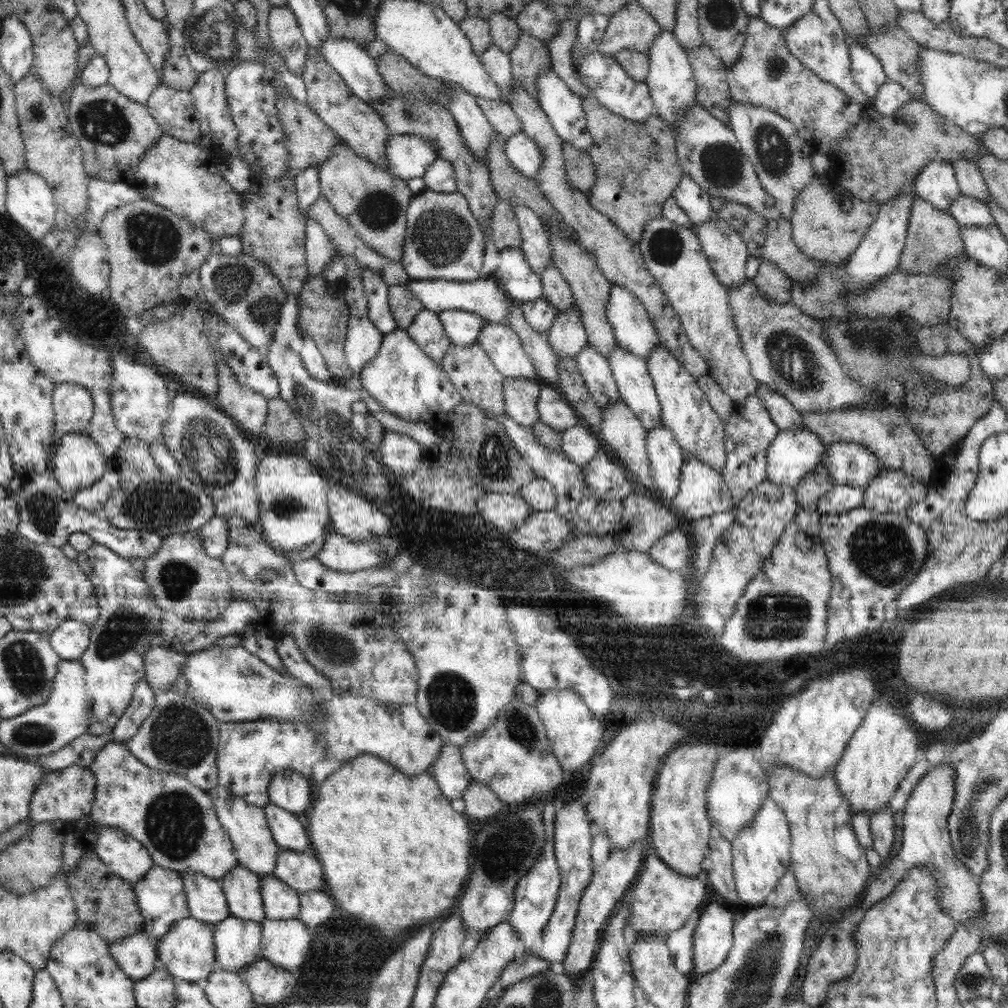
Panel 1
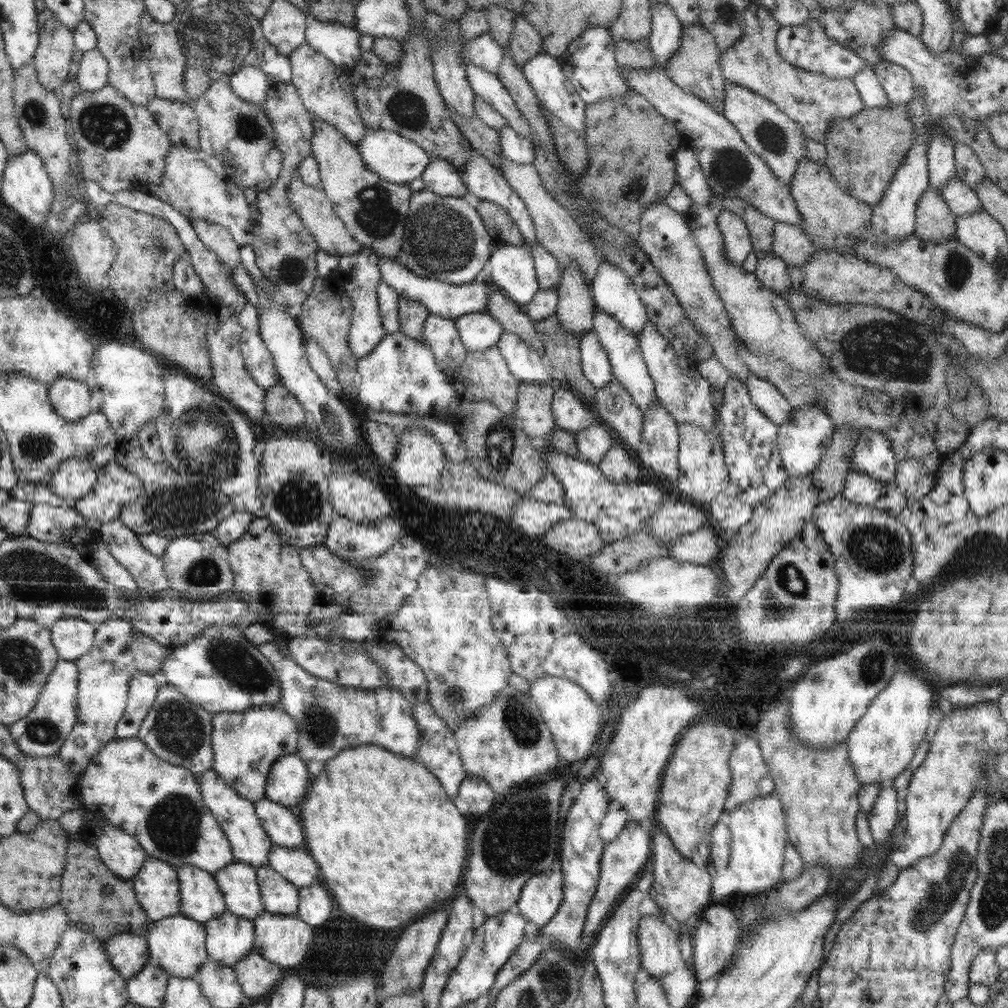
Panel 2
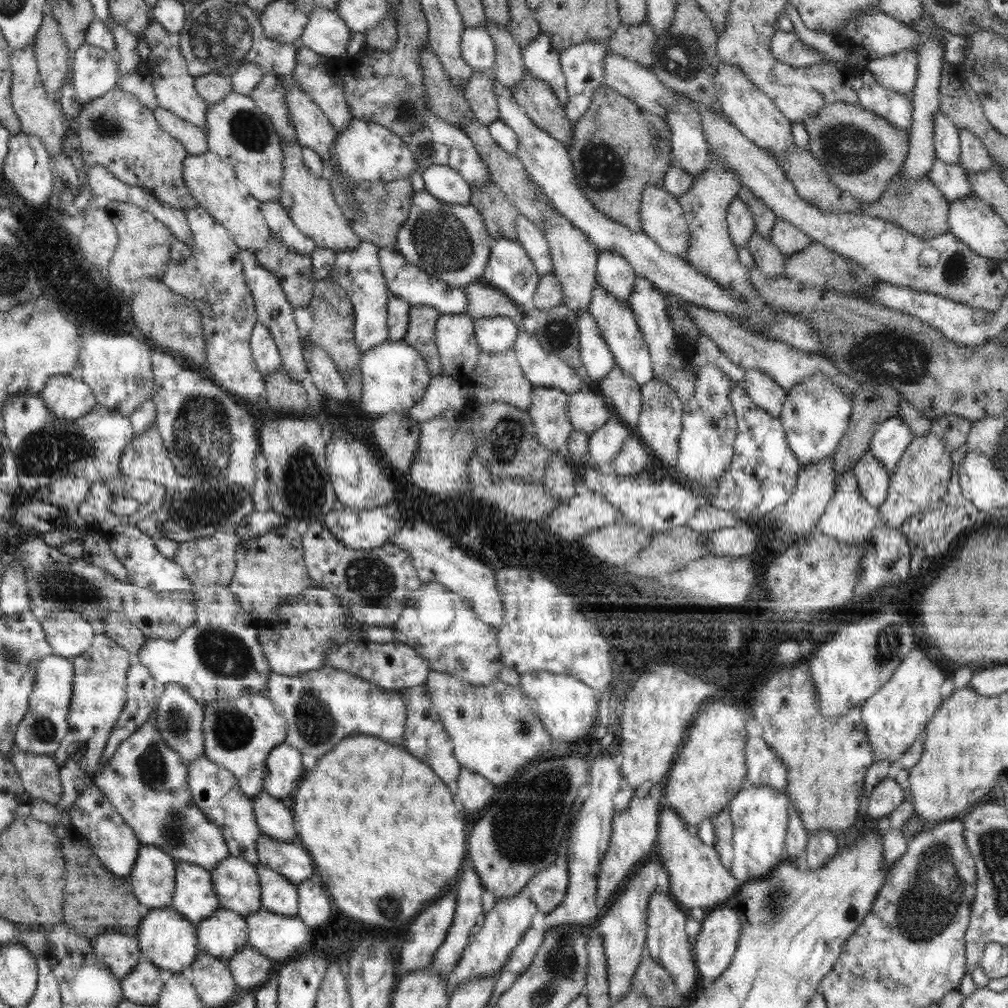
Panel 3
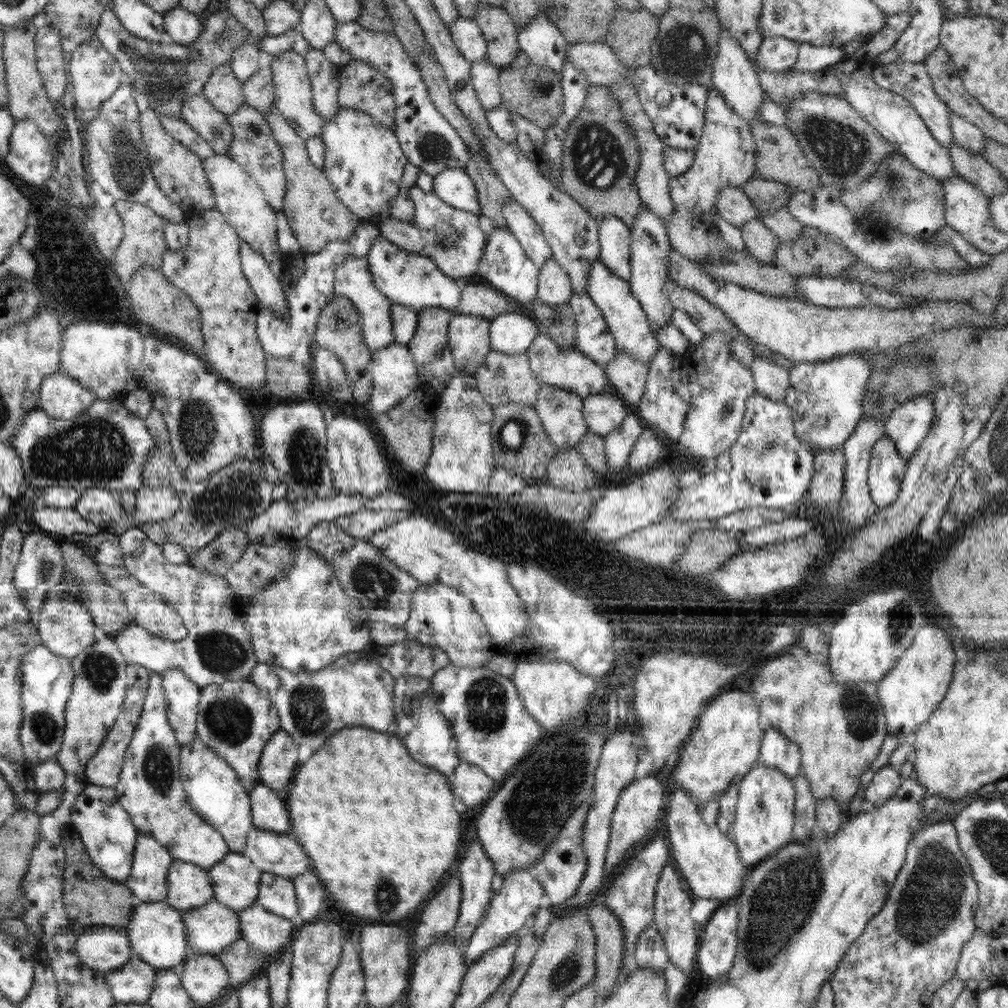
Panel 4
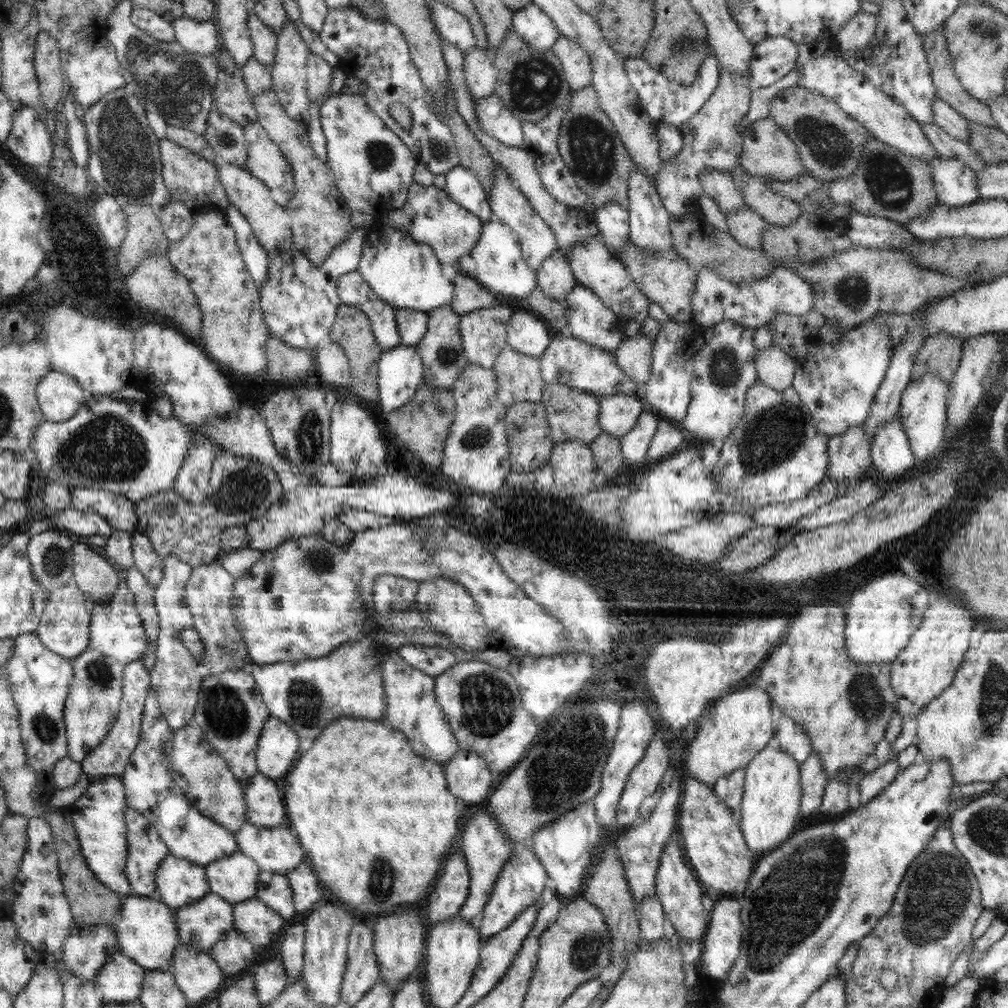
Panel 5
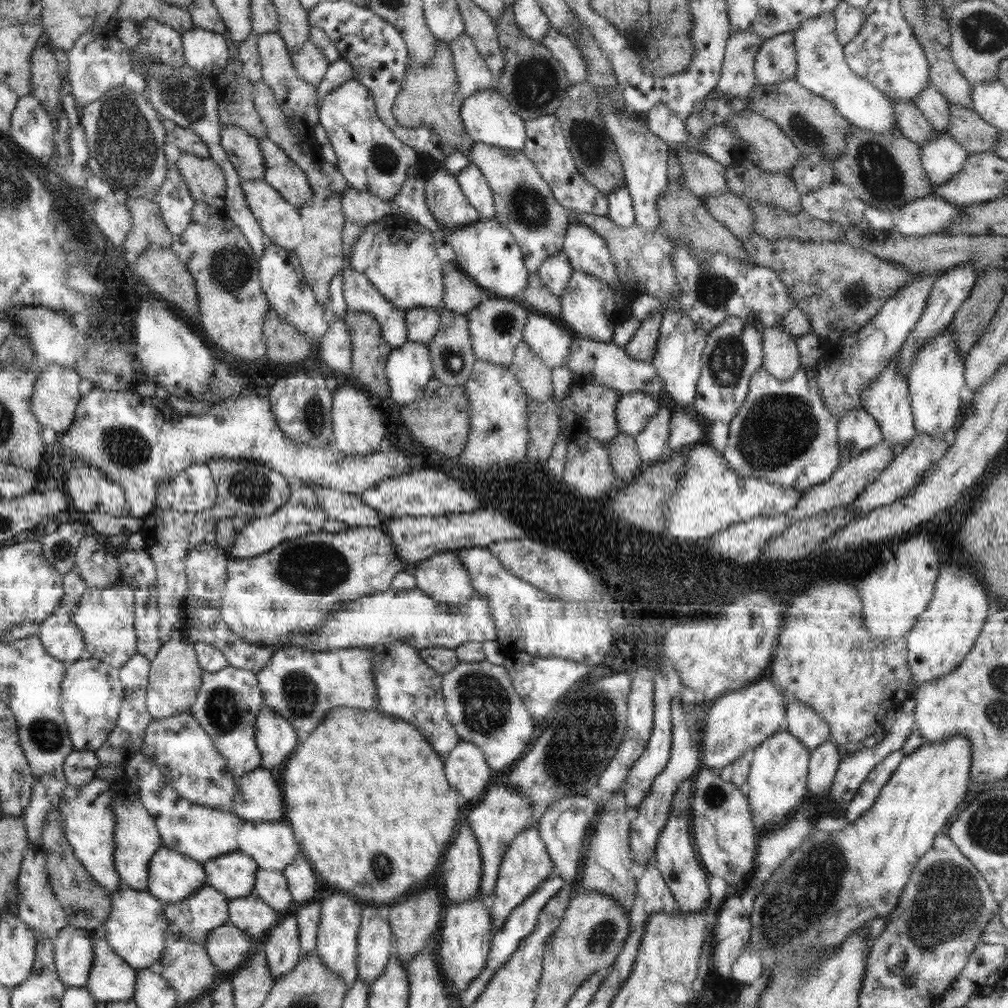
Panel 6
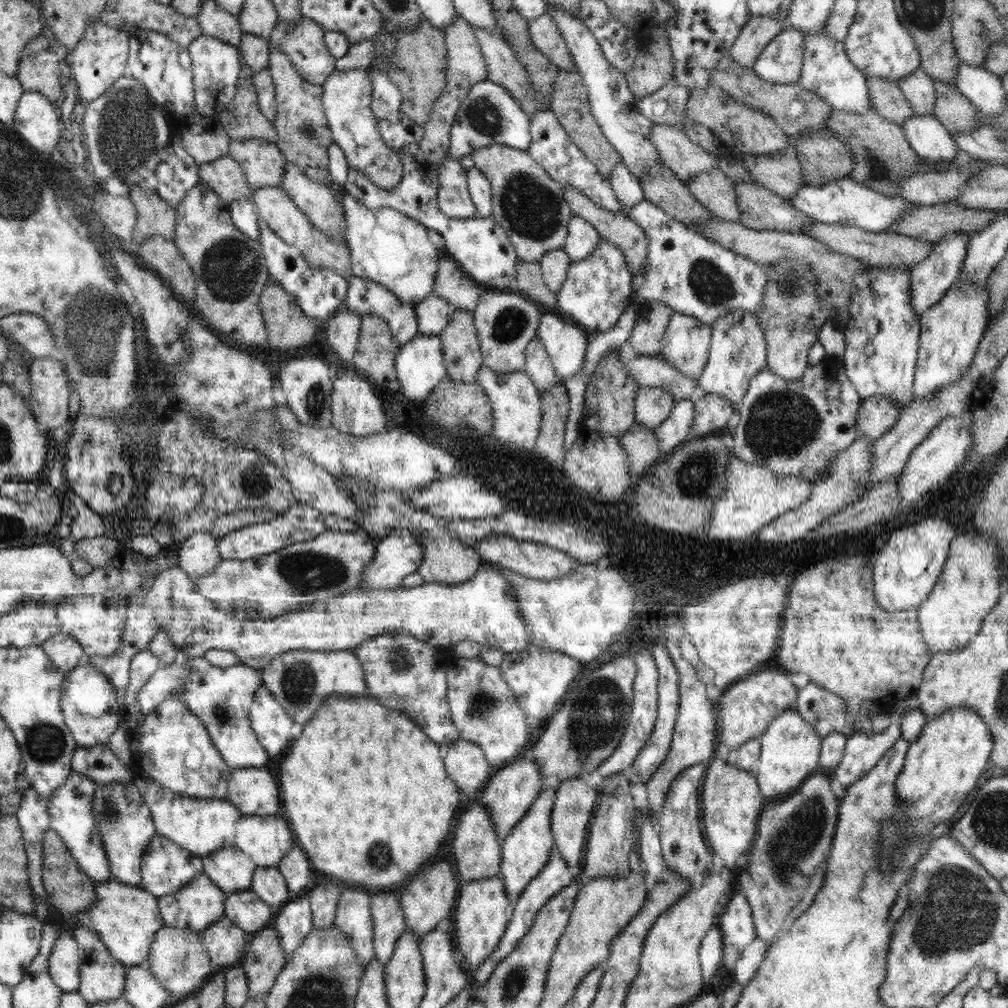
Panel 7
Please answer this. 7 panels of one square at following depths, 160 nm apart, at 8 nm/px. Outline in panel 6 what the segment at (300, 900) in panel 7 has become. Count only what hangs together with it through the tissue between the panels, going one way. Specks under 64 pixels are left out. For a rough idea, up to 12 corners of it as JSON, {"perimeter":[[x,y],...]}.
{"perimeter":[[297,913],[269,931],[263,951],[272,978],[290,972],[301,950]]}

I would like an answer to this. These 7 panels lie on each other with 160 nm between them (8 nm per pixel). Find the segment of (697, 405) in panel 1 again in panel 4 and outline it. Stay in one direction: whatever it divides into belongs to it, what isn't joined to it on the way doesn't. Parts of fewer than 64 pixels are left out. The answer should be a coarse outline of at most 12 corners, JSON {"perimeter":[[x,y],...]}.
{"perimeter":[[641,206],[631,227],[631,293],[652,333],[671,324],[664,221]]}

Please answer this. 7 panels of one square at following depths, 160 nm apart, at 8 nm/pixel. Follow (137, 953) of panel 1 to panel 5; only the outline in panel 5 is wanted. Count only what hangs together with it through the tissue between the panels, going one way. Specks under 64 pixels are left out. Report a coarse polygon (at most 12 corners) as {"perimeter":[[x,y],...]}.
{"perimeter":[[72,924],[58,959],[93,982],[118,950],[111,926]]}

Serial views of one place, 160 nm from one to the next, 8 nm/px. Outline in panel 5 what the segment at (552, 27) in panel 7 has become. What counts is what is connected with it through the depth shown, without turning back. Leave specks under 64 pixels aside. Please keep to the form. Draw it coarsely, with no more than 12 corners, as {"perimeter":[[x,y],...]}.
{"perimeter":[[560,35],[552,52],[572,92],[592,85],[584,49]]}

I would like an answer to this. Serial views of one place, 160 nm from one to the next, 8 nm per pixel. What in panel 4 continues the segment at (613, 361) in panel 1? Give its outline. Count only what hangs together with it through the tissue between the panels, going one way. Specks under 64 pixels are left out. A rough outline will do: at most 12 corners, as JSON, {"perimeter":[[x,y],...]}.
{"perimeter":[[599,258],[587,293],[617,352],[649,367],[660,344],[645,310]]}

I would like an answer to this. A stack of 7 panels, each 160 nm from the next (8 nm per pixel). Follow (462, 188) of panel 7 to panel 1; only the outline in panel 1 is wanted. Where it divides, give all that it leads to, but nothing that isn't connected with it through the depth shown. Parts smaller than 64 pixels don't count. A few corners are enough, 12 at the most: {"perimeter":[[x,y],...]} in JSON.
{"perimeter":[[413,194],[411,279],[472,282],[486,238],[462,194]]}

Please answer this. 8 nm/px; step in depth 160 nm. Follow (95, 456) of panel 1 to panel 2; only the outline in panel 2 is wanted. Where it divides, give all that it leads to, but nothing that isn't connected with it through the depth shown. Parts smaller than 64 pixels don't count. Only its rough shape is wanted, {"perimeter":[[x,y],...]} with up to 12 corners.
{"perimeter":[[88,459],[59,463],[49,481],[73,503],[91,493],[97,470]]}

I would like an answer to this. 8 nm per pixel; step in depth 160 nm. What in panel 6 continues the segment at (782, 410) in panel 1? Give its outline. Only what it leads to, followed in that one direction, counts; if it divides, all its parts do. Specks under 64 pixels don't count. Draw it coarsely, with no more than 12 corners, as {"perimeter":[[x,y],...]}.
{"perimeter":[[779,322],[761,331],[762,368],[787,381],[802,368],[796,337]]}

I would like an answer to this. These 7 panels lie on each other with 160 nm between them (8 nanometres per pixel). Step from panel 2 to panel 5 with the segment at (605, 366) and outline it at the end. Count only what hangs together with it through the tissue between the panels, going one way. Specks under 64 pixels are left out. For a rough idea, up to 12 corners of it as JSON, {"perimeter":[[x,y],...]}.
{"perimeter":[[577,283],[564,301],[571,337],[608,352],[618,317]]}

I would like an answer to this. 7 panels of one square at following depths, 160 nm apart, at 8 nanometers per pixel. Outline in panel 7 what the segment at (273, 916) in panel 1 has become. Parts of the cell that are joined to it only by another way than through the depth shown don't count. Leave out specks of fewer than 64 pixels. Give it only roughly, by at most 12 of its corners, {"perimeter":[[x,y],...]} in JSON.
{"perimeter":[[256,867],[250,889],[270,906],[292,899],[277,867]]}

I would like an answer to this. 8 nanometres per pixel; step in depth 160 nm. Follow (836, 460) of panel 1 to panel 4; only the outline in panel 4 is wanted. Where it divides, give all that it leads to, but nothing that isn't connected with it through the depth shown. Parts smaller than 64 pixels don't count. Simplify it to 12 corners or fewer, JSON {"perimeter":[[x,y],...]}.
{"perimeter":[[933,395],[903,402],[885,436],[909,459],[928,434]]}

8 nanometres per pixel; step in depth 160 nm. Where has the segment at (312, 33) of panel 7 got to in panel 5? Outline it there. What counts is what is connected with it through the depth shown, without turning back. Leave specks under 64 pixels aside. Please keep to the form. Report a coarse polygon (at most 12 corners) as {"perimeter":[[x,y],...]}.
{"perimeter":[[310,53],[306,62],[310,101],[328,97],[333,68]]}

